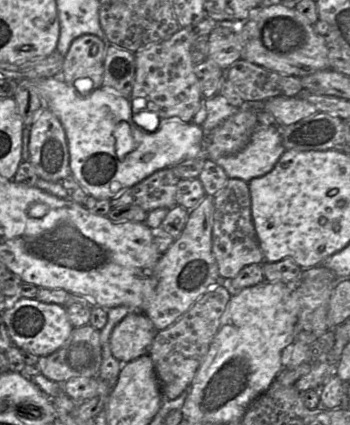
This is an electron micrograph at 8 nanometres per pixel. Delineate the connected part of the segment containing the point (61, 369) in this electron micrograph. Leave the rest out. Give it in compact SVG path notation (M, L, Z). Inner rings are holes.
M89 323L74 328L61 348L39 357L41 374L63 384L75 377L97 377L102 364L100 331Z

